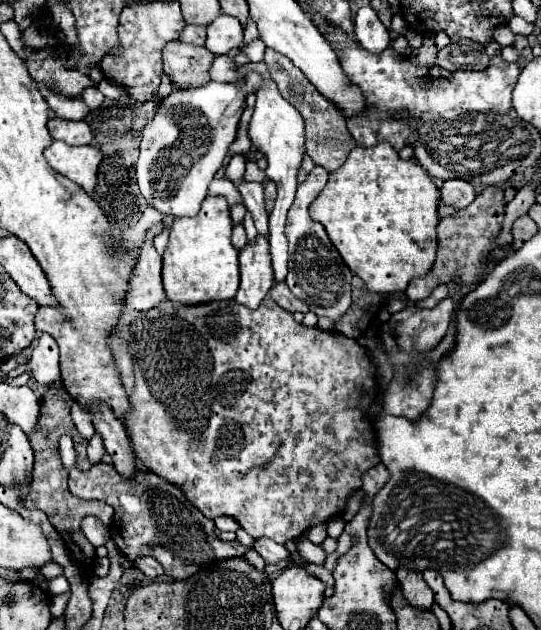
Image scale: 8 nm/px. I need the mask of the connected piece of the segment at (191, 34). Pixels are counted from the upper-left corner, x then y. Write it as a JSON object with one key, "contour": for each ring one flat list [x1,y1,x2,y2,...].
{"contour":[[186,25,184,31,180,33,180,39,186,41,186,43,204,45,204,39,206,39,206,27,204,27,204,25]]}

